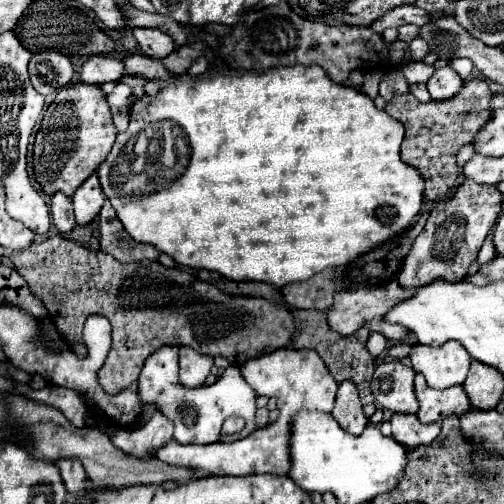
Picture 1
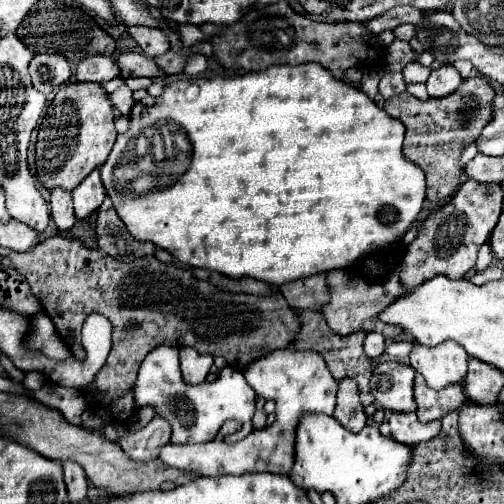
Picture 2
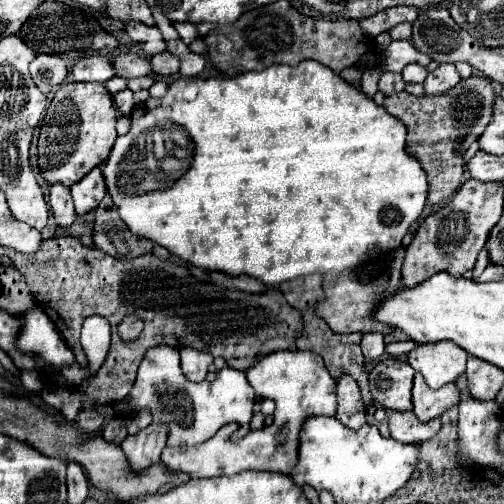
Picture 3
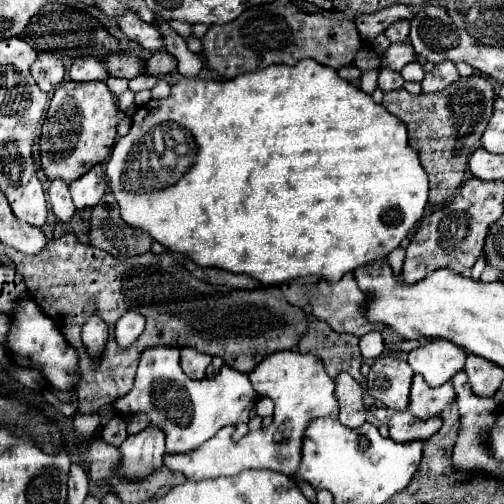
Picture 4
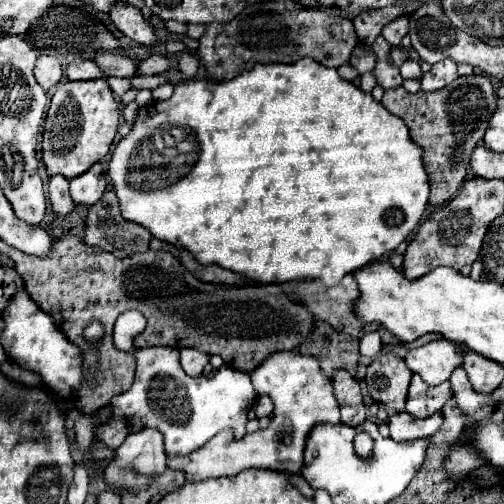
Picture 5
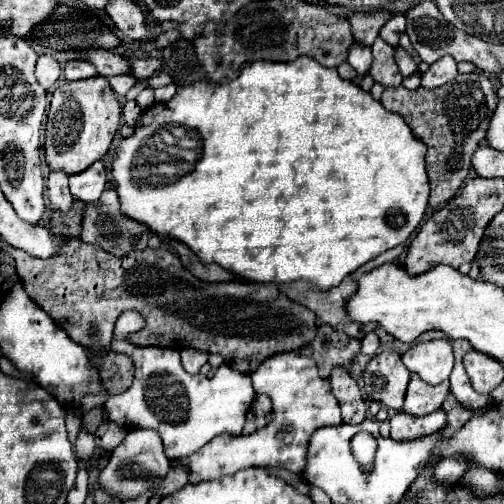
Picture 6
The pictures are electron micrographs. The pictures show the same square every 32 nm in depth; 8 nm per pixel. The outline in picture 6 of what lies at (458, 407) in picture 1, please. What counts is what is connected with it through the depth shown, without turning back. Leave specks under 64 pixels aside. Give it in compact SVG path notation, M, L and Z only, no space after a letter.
M412 374L404 400L404 412L412 416L428 416L430 412L442 408L444 396L448 396L448 392L450 392L448 380L438 386L430 386L420 376Z

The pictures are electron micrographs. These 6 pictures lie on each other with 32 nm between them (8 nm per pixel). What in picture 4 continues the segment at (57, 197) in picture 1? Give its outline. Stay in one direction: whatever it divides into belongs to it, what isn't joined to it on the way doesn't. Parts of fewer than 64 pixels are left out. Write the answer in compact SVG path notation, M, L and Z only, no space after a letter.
M52 180L50 190L48 190L48 198L50 198L52 212L56 214L56 220L58 222L70 222L74 212L76 212L76 208L72 204L68 184L62 182L62 180Z

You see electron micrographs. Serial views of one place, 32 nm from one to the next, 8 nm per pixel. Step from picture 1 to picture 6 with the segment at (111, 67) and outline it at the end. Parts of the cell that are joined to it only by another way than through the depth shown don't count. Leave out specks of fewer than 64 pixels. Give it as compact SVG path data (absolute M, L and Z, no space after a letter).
M72 60L64 66L64 76L66 76L66 80L94 78L94 76L98 76L98 70L94 68L94 64L90 64L86 60Z

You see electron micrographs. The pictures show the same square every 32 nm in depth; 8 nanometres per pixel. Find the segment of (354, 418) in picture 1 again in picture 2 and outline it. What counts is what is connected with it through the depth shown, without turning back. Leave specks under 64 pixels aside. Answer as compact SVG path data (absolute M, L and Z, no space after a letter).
M352 378L340 380L338 386L338 398L336 398L336 410L332 414L346 430L360 432L366 426L368 416L364 414L364 406L360 404L358 386Z

